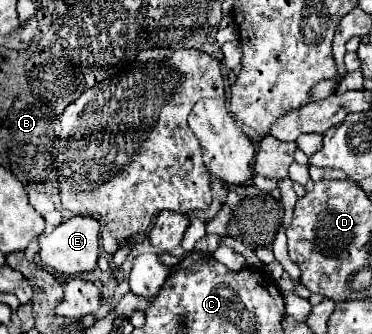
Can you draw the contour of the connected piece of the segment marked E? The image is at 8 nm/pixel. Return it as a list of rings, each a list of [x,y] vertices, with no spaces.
[[[76,215],[60,223],[50,235],[40,235],[40,259],[54,271],[66,273],[66,275],[76,275],[84,271],[94,271],[96,269],[96,259],[98,259],[98,229],[100,223],[92,217]]]

